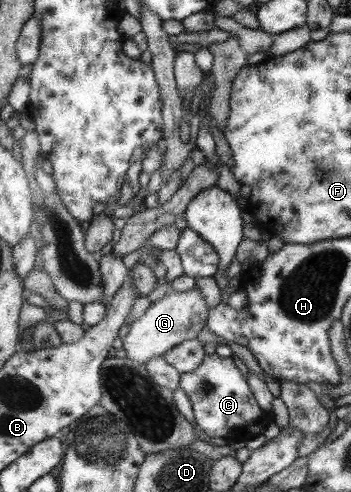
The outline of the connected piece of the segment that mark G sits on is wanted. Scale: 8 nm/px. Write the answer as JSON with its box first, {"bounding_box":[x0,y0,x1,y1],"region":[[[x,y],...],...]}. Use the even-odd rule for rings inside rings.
{"bounding_box":[122,286,209,364],"region":[[[196,286],[184,292],[170,292],[165,294],[160,300],[150,303],[145,312],[130,324],[127,335],[122,339],[122,348],[126,352],[126,358],[144,364],[148,359],[153,359],[157,356],[162,357],[165,352],[176,347],[183,340],[194,339],[206,326],[209,309]]]}

